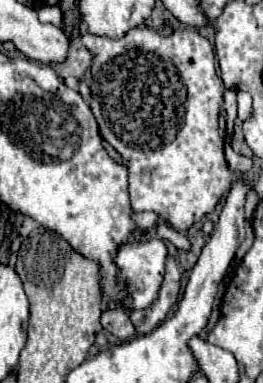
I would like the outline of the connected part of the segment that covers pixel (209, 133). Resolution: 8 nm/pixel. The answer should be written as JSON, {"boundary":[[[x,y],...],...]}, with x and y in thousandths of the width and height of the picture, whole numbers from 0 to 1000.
{"boundary":[[[563,65],[510,70],[464,102],[380,102],[380,97],[312,86],[312,112],[357,144],[350,175],[342,175],[342,191],[350,191],[350,217],[342,217],[350,264],[342,264],[342,285],[350,285],[350,300],[365,305],[380,352],[395,358],[395,368],[411,368],[464,405],[464,420],[487,436],[487,493],[494,493],[502,546],[510,551],[586,551],[616,572],[631,572],[669,603],[715,603],[783,556],[806,556],[821,546],[821,530],[837,530],[837,520],[875,499],[875,483],[882,483],[882,446],[875,446],[852,405],[859,352],[852,352],[852,342],[837,332],[837,274],[844,274],[852,217],[821,196],[821,164],[814,164],[821,154],[814,154],[806,117],[791,112],[791,102],[776,102],[738,76],[669,76],[654,91],[616,91],[601,76],[563,70]]]}

